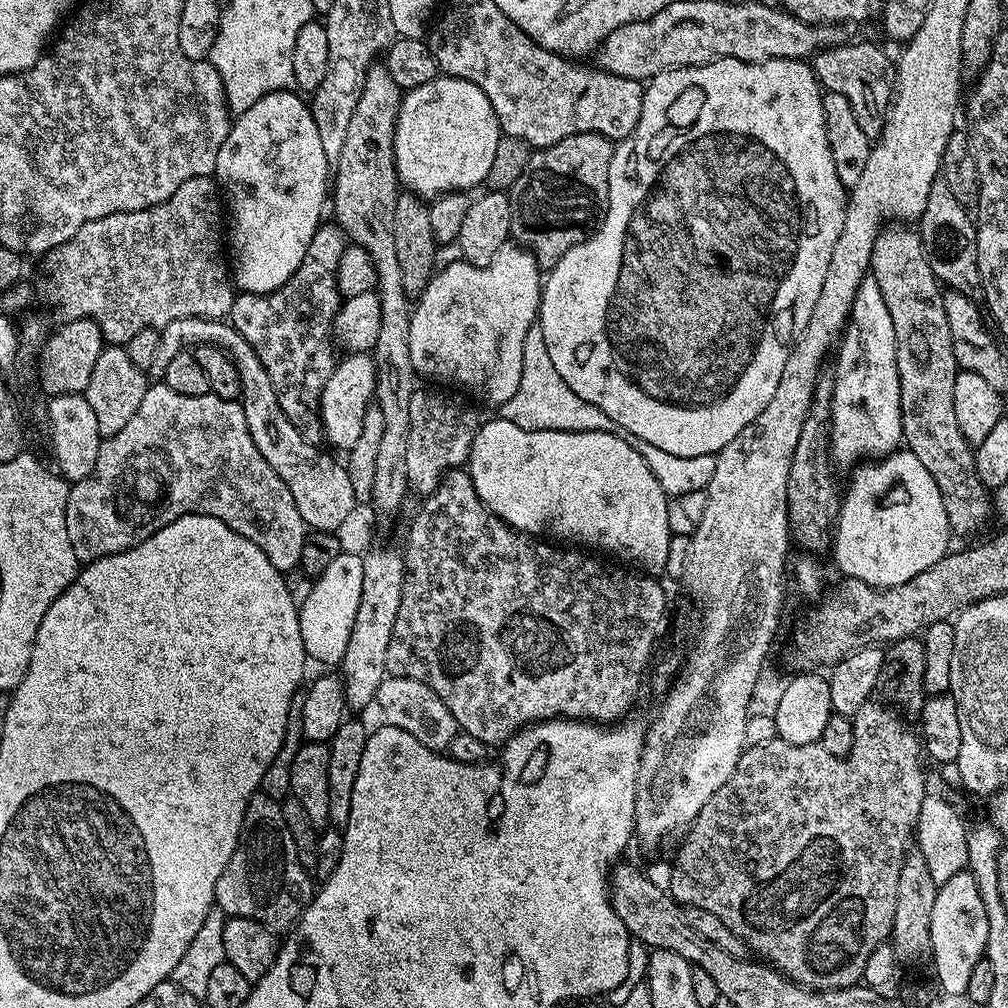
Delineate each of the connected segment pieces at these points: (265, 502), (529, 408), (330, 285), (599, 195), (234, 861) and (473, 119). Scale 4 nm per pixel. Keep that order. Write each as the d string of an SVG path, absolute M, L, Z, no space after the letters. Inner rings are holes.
M163 382L153 383L146 390L145 398L142 400L142 404L135 411L134 416L130 418L130 422L123 426L122 430L118 434L114 434L112 437L105 439L101 443L100 449L98 450L98 462L94 462L94 470L90 470L90 474L86 478L75 481L69 487L68 490L68 501L66 502L66 534L70 537L70 546L74 546L74 554L80 559L81 565L91 564L93 560L101 560L107 556L113 556L119 552L125 552L130 550L134 546L138 546L142 542L146 542L146 538L150 538L158 530L162 530L162 526L170 526L170 522L174 522L178 518L183 516L209 516L210 518L218 518L218 522L226 522L226 526L230 526L230 530L234 530L238 534L242 534L242 538L250 538L250 542L254 542L254 546L258 546L258 550L262 550L262 554L266 554L266 558L270 558L270 563L276 567L279 572L285 574L291 574L292 571L300 568L300 559L302 558L303 542L306 535L306 525L302 514L298 514L298 506L294 506L294 494L290 494L290 490L286 486L286 482L282 482L282 478L278 478L278 474L274 474L274 470L270 466L270 462L266 462L266 458L262 458L262 454L258 454L258 446L254 446L254 438L250 438L250 426L246 426L246 414L244 413L243 403L227 400L226 398L218 398L212 392L207 392L206 394L198 394L197 396L191 396L190 394L174 394L174 390L170 390L170 386L166 386ZM154 414L176 414L178 420L180 418L196 418L196 424L190 424L190 422L168 422L166 418L166 440L170 436L170 428L198 428L198 438L210 438L210 458L206 456L206 468L198 466L198 486L196 486L196 496L194 498L184 498L182 494L178 494L182 490L182 486L186 486L186 480L178 482L182 478L182 456L184 456L184 448L182 452L172 454L172 456L160 456L158 452L164 452L164 448L168 448L170 444L164 444L162 446L162 434L154 434L152 430L156 428L154 426Z
M539 326L532 327L526 334L526 346L522 346L522 378L518 381L518 390L514 390L514 398L499 405L498 416L506 422L514 422L514 426L527 432L610 432L614 428L612 419L601 408L578 398L578 394L574 394L574 390L562 382L562 374L558 374L558 370L554 370L554 362L550 362L550 350L546 350L546 338L542 338Z
M335 222L321 223L314 238L310 238L310 246L306 246L306 254L298 270L294 270L294 274L281 288L266 294L240 292L233 299L230 313L232 327L242 334L242 338L246 338L246 342L250 342L250 346L254 346L254 354L258 354L262 366L266 366L266 374L270 374L270 382L274 382L274 394L278 398L278 406L282 406L282 414L290 418L306 442L315 445L324 440L324 427L320 421L322 390L338 363L337 349L334 347L334 321L342 303L342 295L336 281L336 271L345 247L346 237L340 225Z
M579 132L570 138L562 138L549 148L533 151L522 178L514 182L510 190L512 197L512 227L515 243L532 253L541 269L550 270L574 246L587 240L599 228L608 212L608 183L610 162L614 151L613 141L593 132Z
M263 794L252 796L246 806L246 814L234 854L216 883L215 907L219 908L225 917L241 916L257 920L262 926L271 928L273 932L284 934L295 925L300 915L304 913L305 906L312 901L314 883L312 884L311 879L313 880L313 877L309 869L300 864L290 830L286 830L286 818L282 818L280 801L272 800Z
M440 74L435 80L426 82L426 86L407 89L400 102L394 134L397 181L420 198L435 198L445 192L462 192L472 190L475 184L483 185L490 174L490 165L502 135L498 118L491 110L490 98L480 95L470 82L456 76Z

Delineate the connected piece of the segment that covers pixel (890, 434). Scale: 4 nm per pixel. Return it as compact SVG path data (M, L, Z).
M871 274L864 277L863 282L858 286L858 294L854 294L854 306L848 315L848 322L844 329L844 335L838 344L836 356L836 372L832 376L833 380L833 400L832 400L832 422L829 430L829 450L831 452L831 463L837 469L848 468L859 465L861 462L875 462L885 456L891 456L893 452L901 447L904 435L902 434L902 410L900 409L900 384L898 362L895 356L894 324L891 322L890 313L886 310L886 301L882 298L882 291L878 288L878 282Z

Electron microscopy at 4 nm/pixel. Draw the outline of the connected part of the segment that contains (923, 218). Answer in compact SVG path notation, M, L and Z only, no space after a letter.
M943 178L936 179L934 186L930 186L930 198L926 202L926 210L922 210L920 215L918 231L924 244L925 258L940 284L953 292L979 297L982 289L976 257L976 225L969 209L954 198Z

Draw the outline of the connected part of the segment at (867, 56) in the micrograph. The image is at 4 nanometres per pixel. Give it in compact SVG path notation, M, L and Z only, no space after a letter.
M853 40L819 50L810 60L812 72L821 87L832 93L842 94L850 103L854 118L870 141L880 136L885 126L888 108L895 95L895 63L887 54L870 42Z

